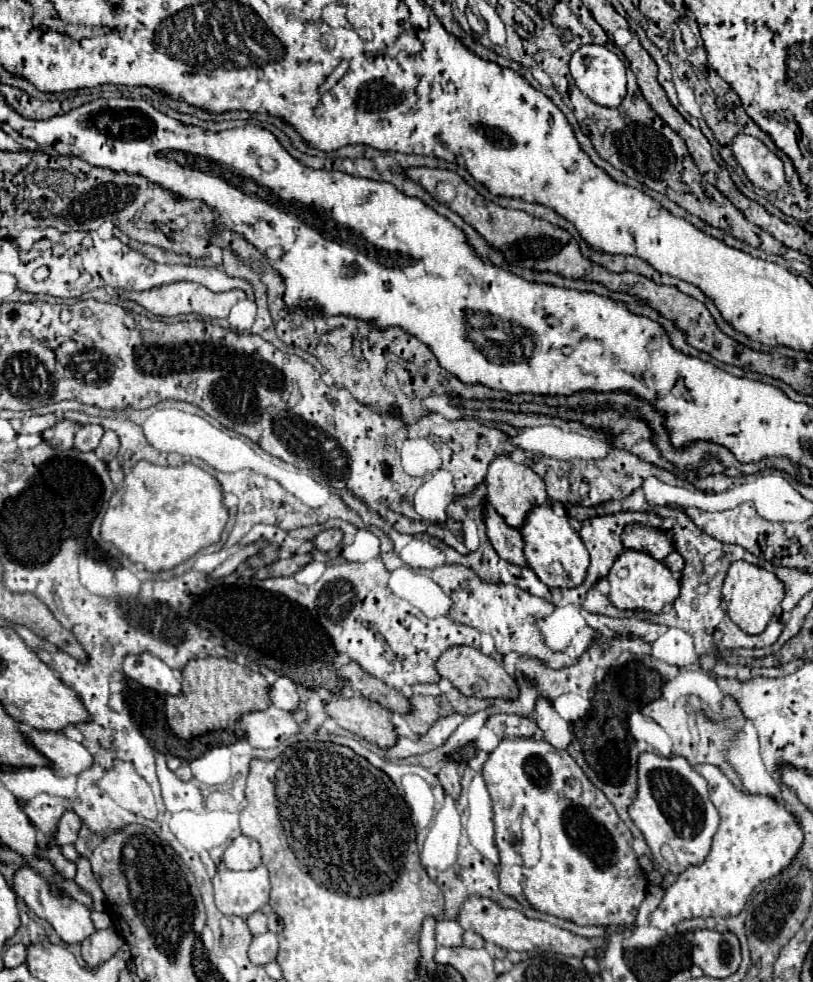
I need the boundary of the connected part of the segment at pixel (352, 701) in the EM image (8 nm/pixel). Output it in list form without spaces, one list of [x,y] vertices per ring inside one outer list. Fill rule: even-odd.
[[[339,696],[335,702],[325,704],[325,710],[341,728],[379,748],[391,748],[397,742],[391,712],[367,698]]]

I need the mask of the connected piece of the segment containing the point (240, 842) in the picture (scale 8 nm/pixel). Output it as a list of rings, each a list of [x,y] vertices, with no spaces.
[[[239,836],[223,854],[223,864],[229,870],[253,870],[261,864],[259,844],[253,838]]]

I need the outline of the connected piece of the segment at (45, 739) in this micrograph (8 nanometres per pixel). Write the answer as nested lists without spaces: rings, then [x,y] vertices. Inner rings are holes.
[[[33,732],[27,740],[51,760],[57,776],[79,774],[93,764],[93,754],[83,744],[69,740],[63,732]]]

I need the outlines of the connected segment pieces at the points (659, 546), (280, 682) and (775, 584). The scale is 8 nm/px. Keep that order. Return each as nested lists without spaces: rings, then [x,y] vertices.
[[[629,524],[623,530],[621,540],[623,540],[625,548],[645,552],[659,562],[673,552],[673,544],[671,544],[671,538],[667,532],[661,532],[655,528],[645,528],[639,524]]]
[[[285,676],[277,678],[277,682],[271,686],[269,698],[271,698],[273,706],[277,706],[277,708],[281,708],[285,712],[295,712],[299,708],[299,704],[301,704],[295,682],[285,678]]]
[[[741,560],[741,562],[731,564],[731,568],[727,572],[727,578],[723,584],[723,600],[727,604],[727,616],[743,632],[761,634],[783,600],[783,584],[779,584],[779,578],[773,572],[767,572],[759,566],[753,566],[753,564],[747,564]]]

